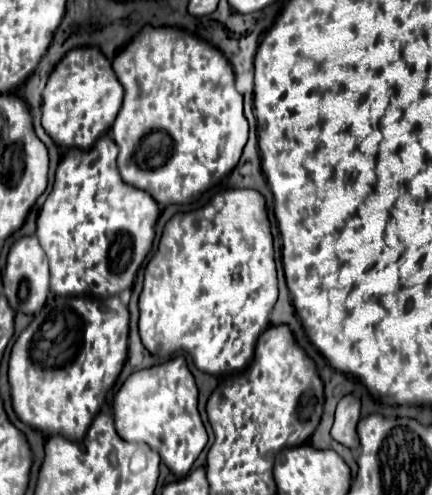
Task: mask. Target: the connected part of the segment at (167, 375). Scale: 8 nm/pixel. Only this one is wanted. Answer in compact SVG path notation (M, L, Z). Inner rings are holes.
M183 356L171 358L163 364L155 364L151 368L135 370L119 388L119 392L113 398L113 416L115 416L115 428L119 436L123 436L129 442L135 444L147 444L151 450L159 452L161 462L179 478L187 476L193 462L201 454L201 450L207 444L207 432L201 422L198 411L198 388L193 374L187 368L187 362Z

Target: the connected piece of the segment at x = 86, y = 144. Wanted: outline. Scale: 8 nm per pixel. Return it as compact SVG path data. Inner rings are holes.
M73 48L63 56L49 76L43 92L43 128L59 146L91 148L103 136L123 102L123 86L119 84L111 62L99 48Z

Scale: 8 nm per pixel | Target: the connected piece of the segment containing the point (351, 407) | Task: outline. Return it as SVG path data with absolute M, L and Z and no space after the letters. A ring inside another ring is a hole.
M347 394L339 400L335 410L335 424L331 428L331 436L341 442L343 446L351 448L353 452L359 450L359 436L357 436L357 422L359 422L361 402L357 396Z

